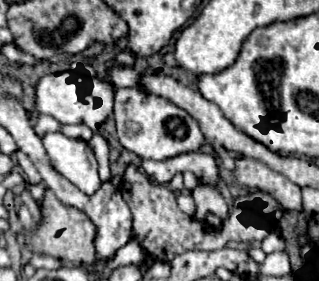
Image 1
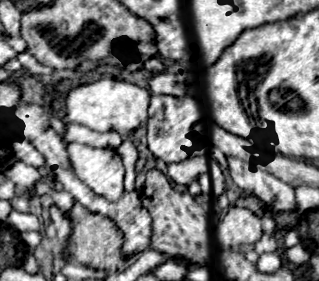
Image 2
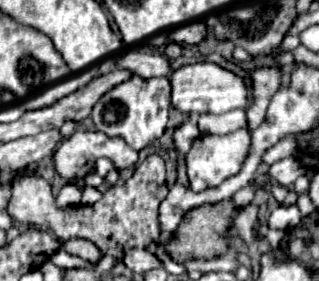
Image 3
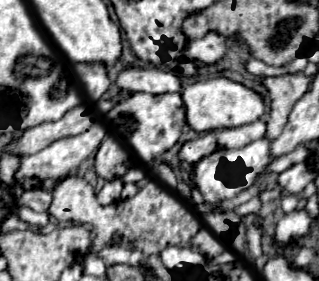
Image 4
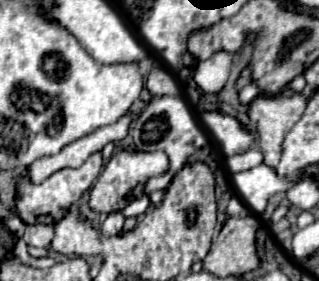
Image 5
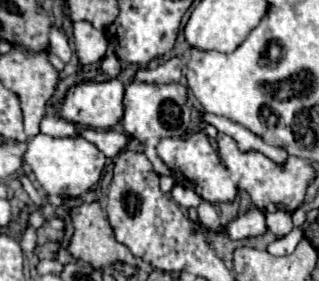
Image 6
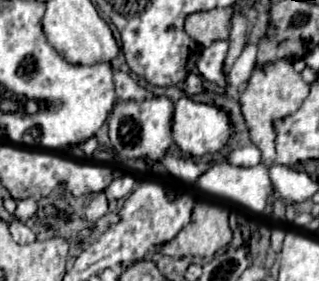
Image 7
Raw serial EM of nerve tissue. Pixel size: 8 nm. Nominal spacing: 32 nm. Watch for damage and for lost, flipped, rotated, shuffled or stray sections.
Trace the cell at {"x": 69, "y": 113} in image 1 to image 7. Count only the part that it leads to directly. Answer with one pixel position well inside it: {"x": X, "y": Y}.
{"x": 196, "y": 129}

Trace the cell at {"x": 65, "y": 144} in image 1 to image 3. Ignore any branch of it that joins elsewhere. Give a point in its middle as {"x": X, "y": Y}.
{"x": 211, "y": 159}

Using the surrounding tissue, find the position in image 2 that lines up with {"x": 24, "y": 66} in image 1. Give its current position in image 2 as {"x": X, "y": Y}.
{"x": 46, "y": 76}

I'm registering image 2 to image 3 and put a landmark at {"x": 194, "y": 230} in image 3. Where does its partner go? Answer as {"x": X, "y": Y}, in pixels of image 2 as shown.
{"x": 109, "y": 239}

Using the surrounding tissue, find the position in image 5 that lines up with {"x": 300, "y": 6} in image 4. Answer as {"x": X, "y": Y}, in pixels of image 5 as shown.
{"x": 303, "y": 23}

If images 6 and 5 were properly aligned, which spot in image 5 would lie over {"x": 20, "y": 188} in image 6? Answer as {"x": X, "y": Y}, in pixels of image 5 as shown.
{"x": 283, "y": 218}

